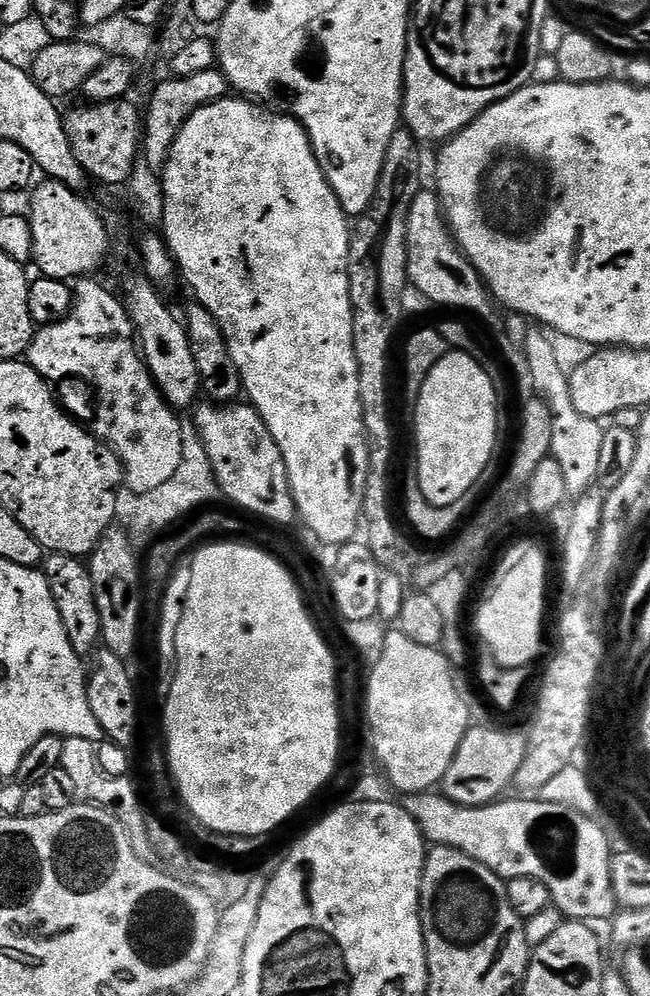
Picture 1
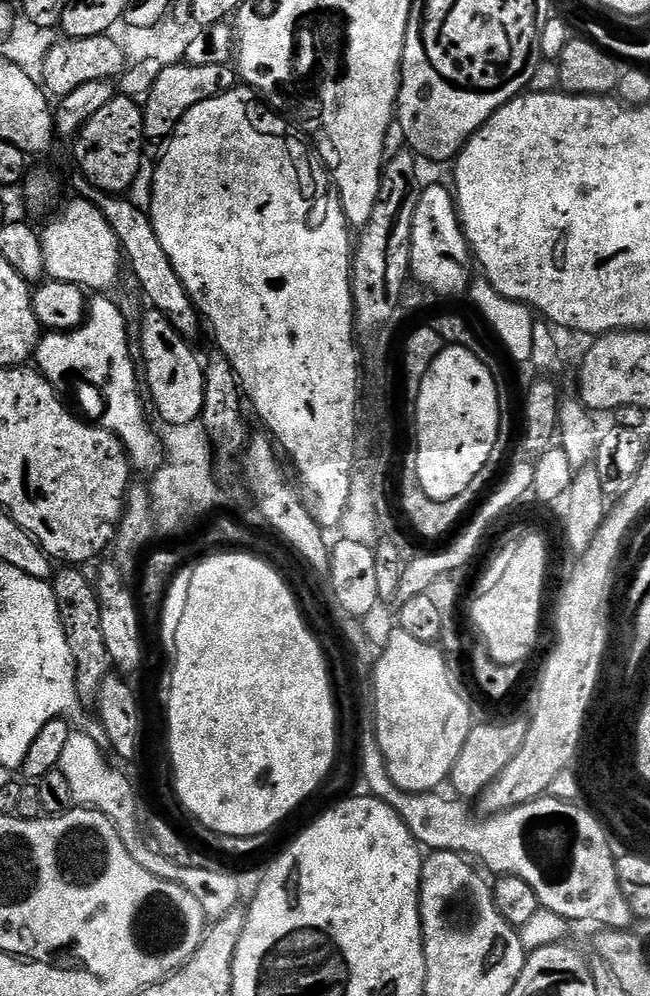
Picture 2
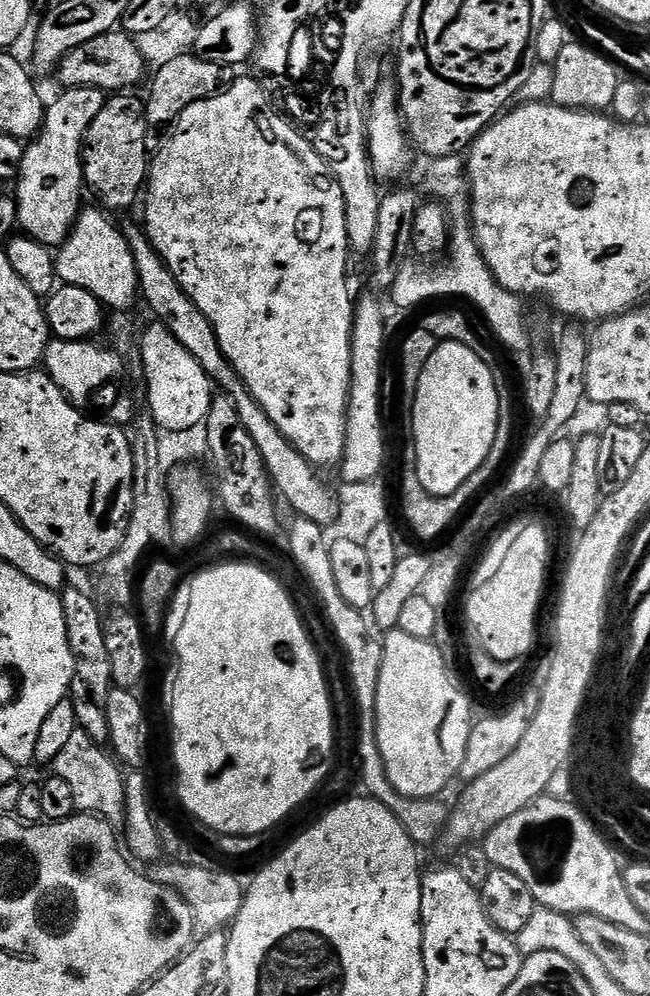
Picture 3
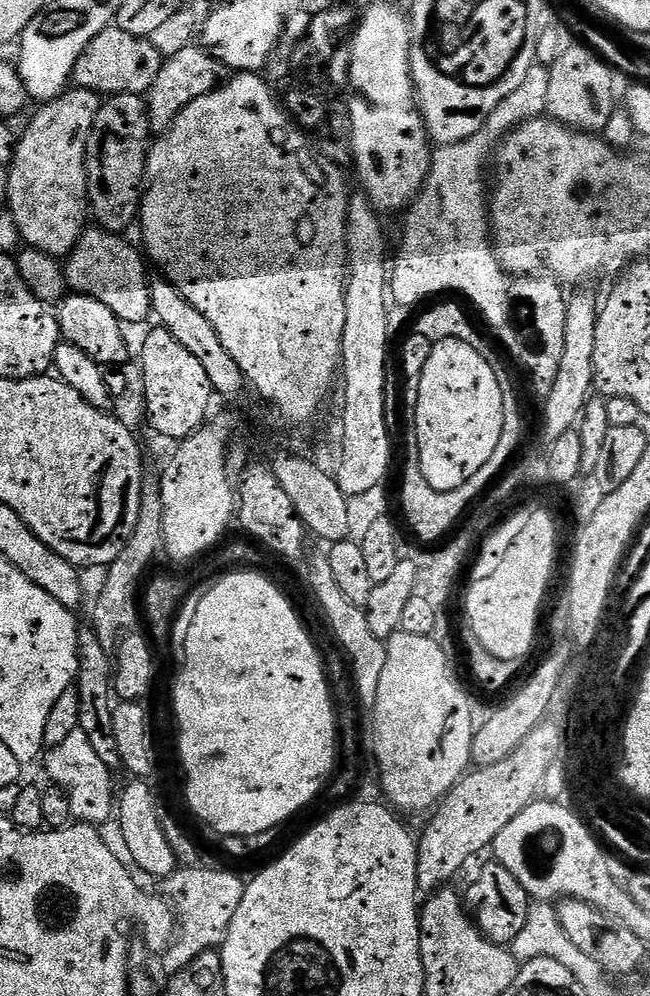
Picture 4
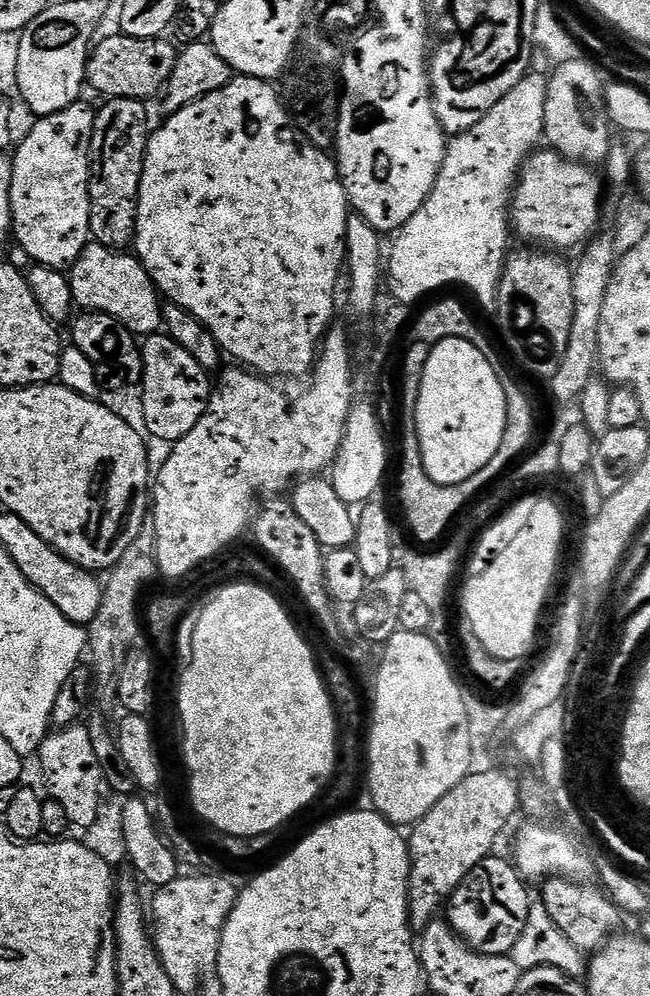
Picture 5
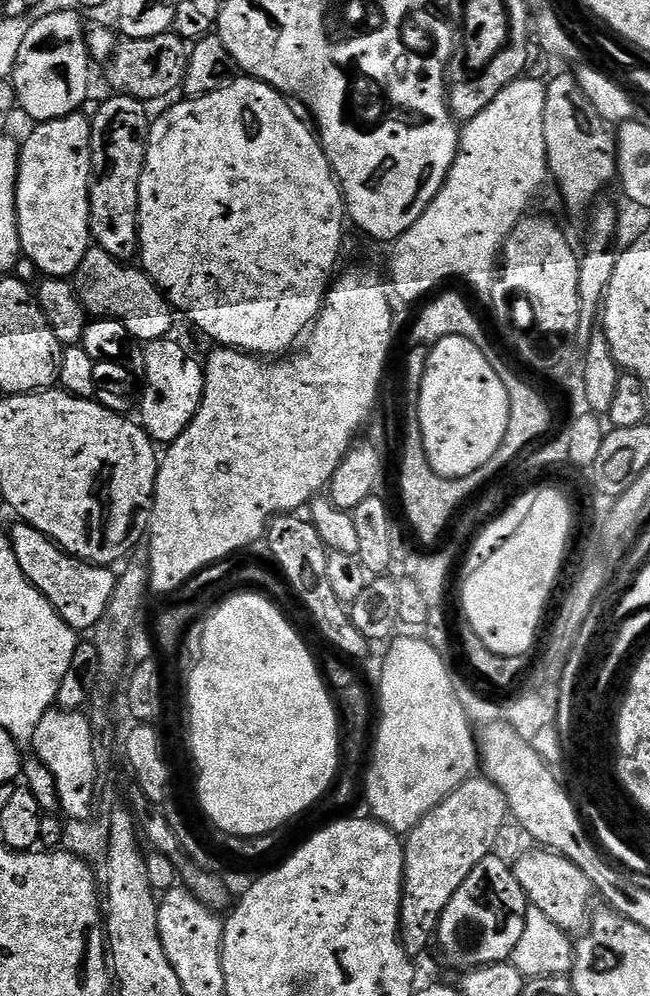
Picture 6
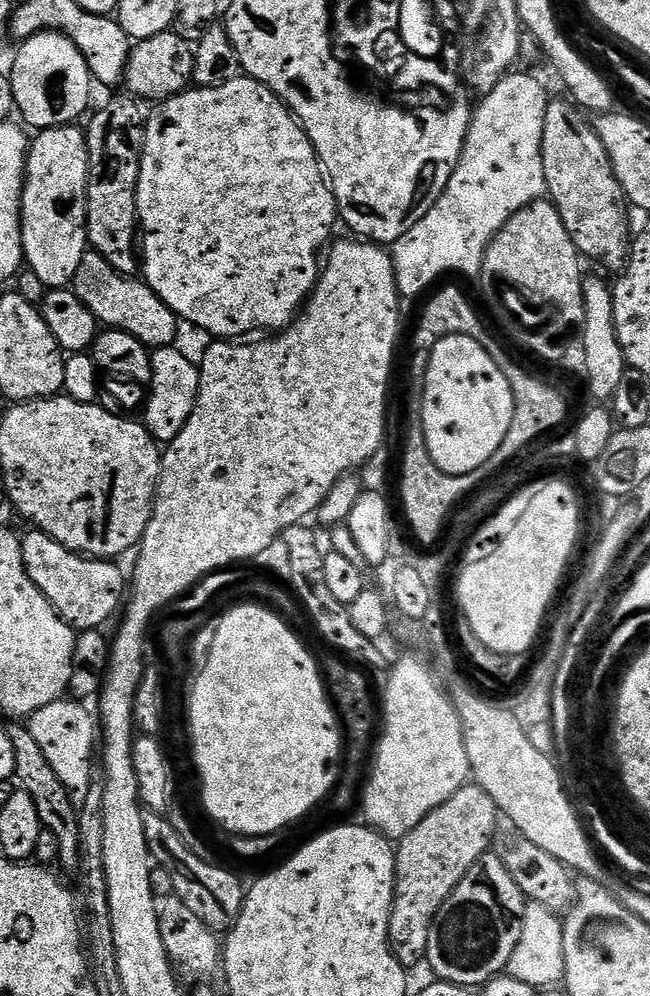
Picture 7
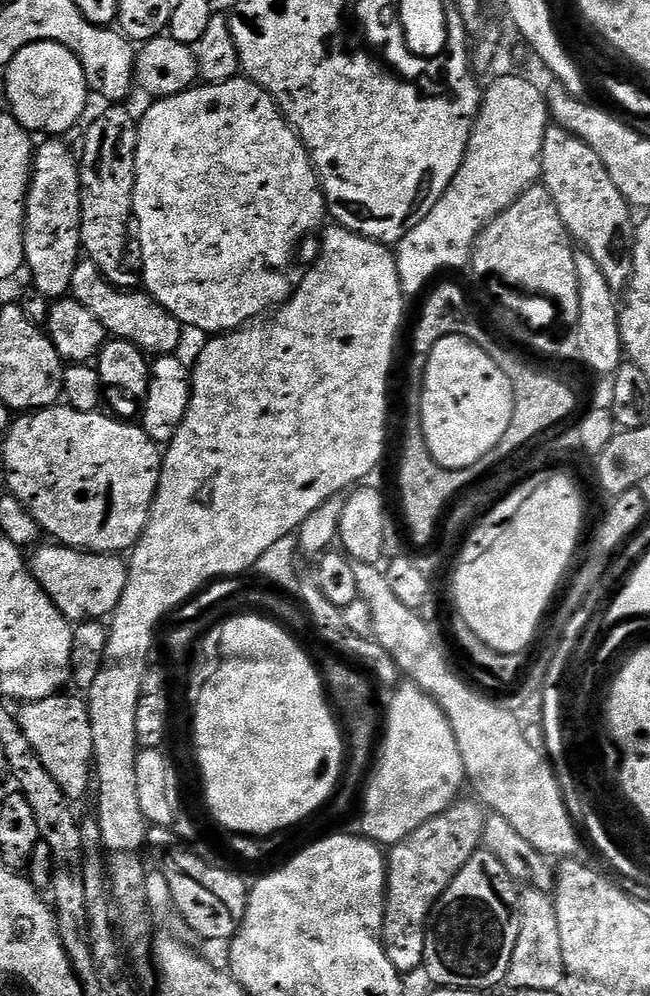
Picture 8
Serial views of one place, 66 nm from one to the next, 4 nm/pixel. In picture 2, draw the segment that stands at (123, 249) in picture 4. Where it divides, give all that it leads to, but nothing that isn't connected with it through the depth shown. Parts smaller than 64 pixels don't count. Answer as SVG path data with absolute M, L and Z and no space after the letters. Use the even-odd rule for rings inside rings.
M89 200L72 201L40 232L42 254L46 254L46 273L53 280L70 282L79 288L104 294L117 287L122 268L120 243L102 210Z

